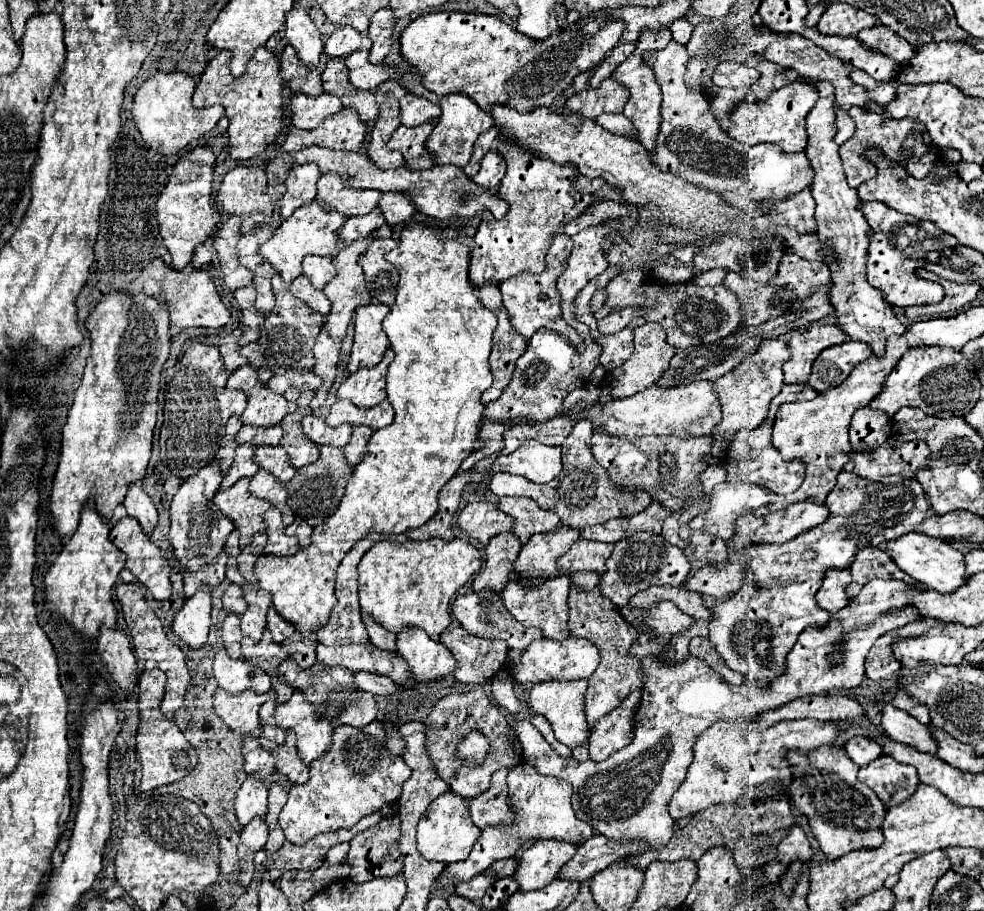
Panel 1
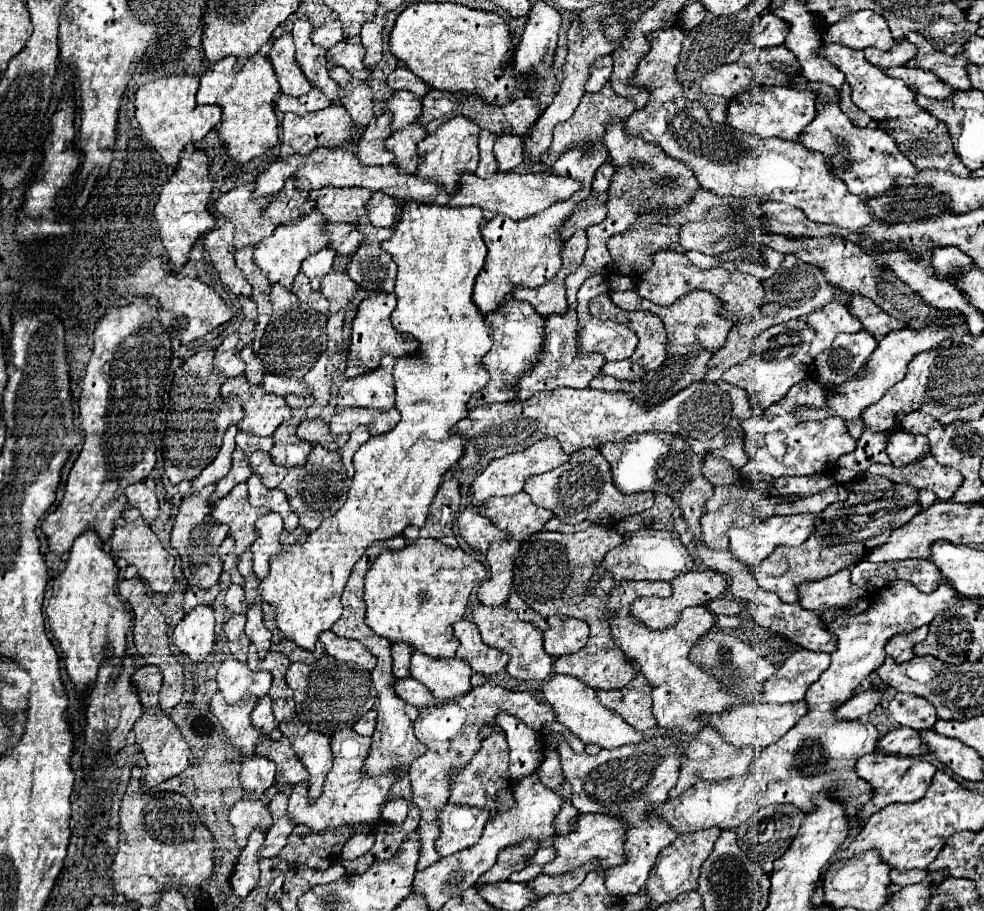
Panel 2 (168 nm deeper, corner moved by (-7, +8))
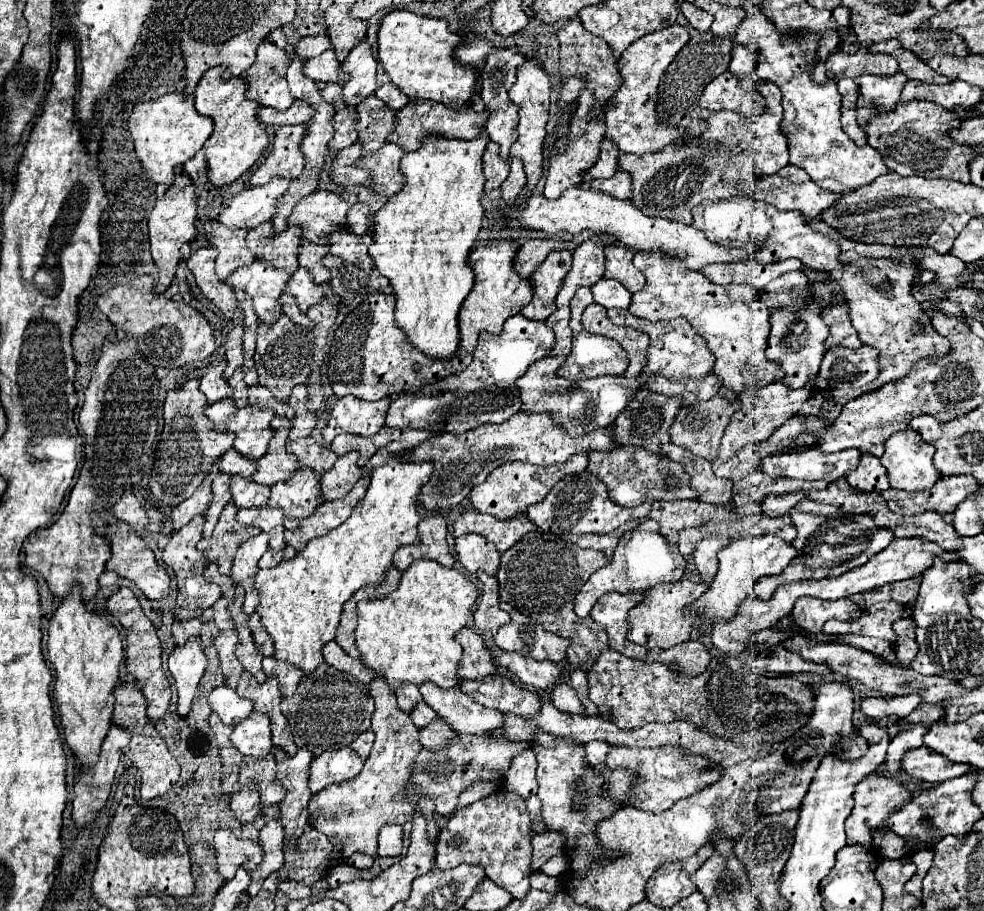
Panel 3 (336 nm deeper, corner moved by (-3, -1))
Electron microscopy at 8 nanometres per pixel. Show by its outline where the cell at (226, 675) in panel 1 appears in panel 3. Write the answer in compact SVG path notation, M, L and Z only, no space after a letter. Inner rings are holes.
M227 684L217 686L211 694L209 694L209 704L211 710L215 714L219 714L219 718L225 724L239 724L241 720L245 720L251 710L253 710L253 702L247 698L241 698L233 688L229 688Z

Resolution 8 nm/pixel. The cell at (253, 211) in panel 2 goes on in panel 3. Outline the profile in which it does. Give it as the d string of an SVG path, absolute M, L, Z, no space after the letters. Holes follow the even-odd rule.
M217 220L205 222L205 234L209 242L219 250L215 260L215 270L221 280L225 280L237 266L243 266L247 262L253 262L255 256L245 244L245 236L249 230L245 228L227 228Z

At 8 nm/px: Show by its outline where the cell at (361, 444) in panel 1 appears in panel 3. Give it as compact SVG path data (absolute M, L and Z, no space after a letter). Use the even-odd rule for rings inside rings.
M347 452L333 464L331 470L321 476L323 500L337 500L353 490L357 478L361 478L361 468L357 466L357 460L357 452Z

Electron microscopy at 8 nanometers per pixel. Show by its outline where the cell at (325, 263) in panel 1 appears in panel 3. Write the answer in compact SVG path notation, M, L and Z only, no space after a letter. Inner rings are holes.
M299 266L297 272L293 274L293 278L289 280L289 292L293 292L293 296L297 298L301 312L307 312L309 306L321 302L321 298L323 298L321 284L313 282L311 272L303 266Z

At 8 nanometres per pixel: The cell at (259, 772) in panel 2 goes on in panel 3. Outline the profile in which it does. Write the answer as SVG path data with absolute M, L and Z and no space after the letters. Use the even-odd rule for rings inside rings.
M247 784L247 786L241 786L237 792L233 792L231 810L239 822L243 822L243 824L253 822L261 810L257 784Z

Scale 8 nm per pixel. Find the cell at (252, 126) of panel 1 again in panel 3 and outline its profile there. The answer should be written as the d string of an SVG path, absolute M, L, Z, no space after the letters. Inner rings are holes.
M215 66L203 74L195 90L195 110L203 116L209 116L215 122L215 130L205 142L205 158L209 166L209 180L215 186L225 186L237 180L247 172L267 150L269 136L263 124L257 120L259 104L245 96L247 82L239 78L223 78L225 66Z

